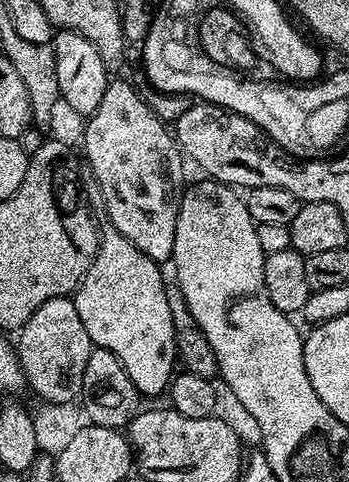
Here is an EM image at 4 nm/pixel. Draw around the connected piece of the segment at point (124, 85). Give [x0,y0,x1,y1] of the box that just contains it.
[81,80,185,262]

